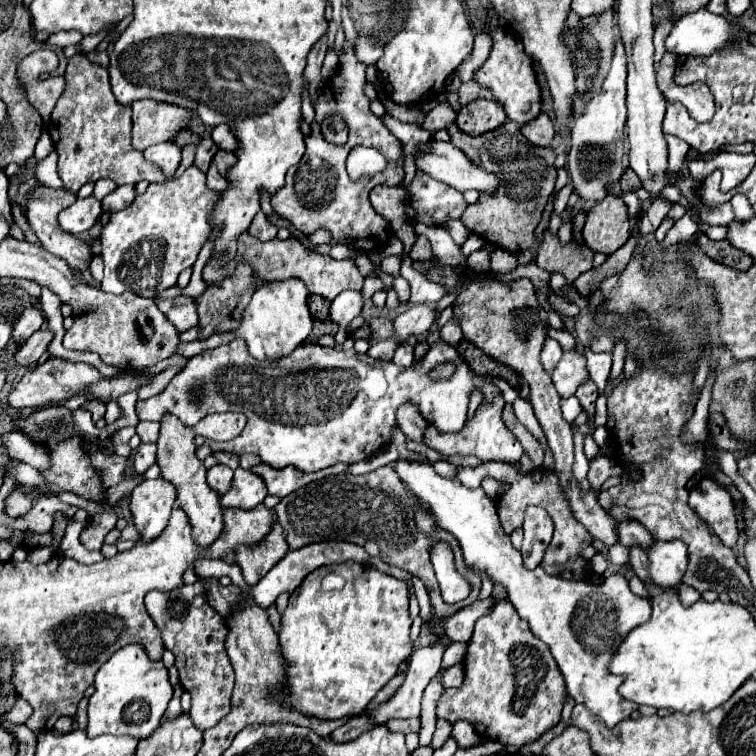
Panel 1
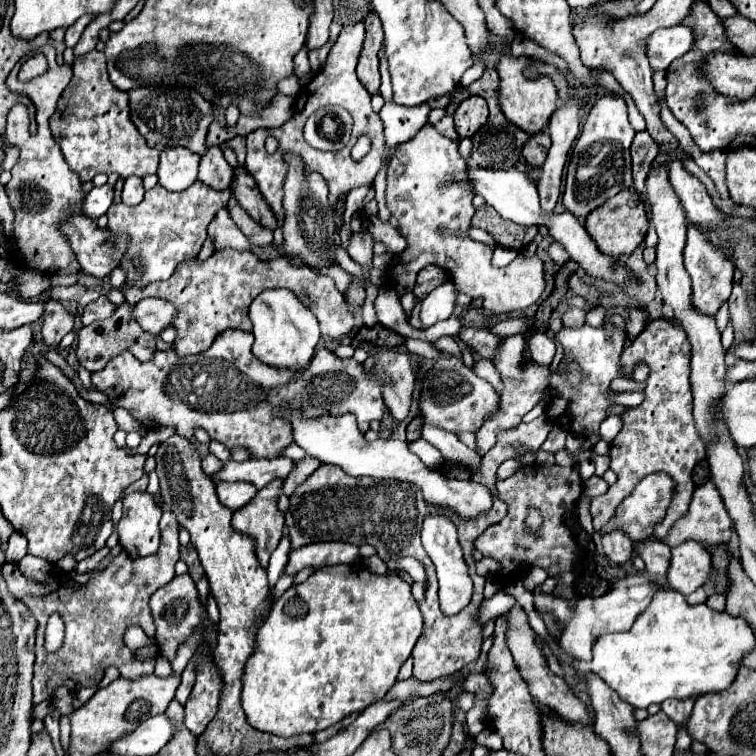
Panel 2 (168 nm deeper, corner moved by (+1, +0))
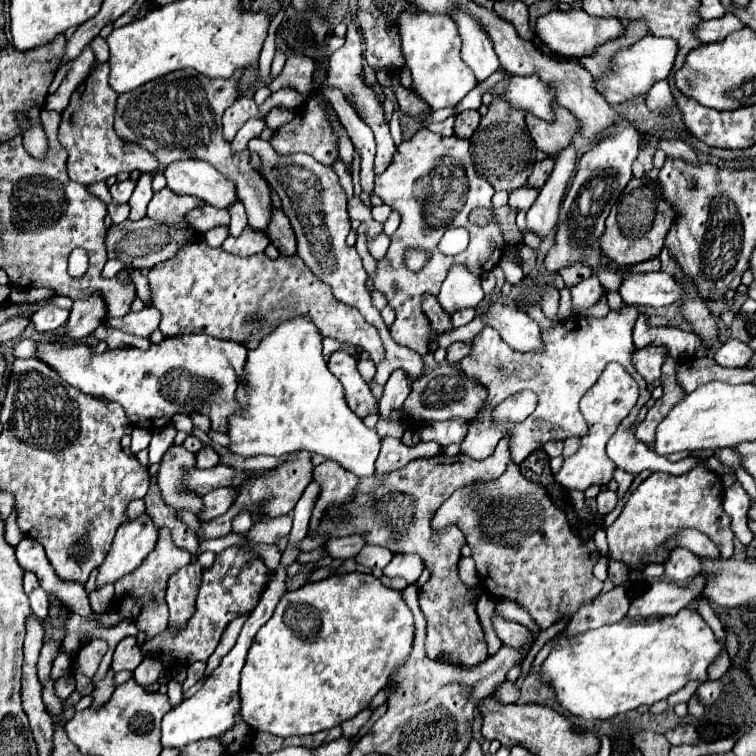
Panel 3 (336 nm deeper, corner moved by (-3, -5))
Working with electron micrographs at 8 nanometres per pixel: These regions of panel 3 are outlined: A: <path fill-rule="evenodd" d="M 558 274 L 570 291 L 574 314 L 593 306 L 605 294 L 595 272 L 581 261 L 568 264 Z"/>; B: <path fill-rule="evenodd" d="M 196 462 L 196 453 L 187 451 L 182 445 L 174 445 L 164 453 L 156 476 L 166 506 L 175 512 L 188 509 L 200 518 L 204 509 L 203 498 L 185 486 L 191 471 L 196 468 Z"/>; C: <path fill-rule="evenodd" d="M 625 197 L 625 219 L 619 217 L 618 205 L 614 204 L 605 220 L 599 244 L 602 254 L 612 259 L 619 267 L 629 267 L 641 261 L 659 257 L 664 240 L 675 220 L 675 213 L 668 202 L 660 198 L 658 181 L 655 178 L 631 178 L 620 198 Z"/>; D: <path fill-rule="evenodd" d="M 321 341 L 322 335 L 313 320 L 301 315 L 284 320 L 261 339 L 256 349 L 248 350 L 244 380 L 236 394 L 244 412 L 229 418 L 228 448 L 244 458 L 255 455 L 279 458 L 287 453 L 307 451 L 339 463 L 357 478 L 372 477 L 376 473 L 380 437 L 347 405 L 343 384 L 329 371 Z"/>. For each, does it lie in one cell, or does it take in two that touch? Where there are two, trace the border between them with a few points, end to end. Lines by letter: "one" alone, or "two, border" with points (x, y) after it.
A: two, border (594, 272), (580, 280), (567, 287)
B: one
C: one
D: one

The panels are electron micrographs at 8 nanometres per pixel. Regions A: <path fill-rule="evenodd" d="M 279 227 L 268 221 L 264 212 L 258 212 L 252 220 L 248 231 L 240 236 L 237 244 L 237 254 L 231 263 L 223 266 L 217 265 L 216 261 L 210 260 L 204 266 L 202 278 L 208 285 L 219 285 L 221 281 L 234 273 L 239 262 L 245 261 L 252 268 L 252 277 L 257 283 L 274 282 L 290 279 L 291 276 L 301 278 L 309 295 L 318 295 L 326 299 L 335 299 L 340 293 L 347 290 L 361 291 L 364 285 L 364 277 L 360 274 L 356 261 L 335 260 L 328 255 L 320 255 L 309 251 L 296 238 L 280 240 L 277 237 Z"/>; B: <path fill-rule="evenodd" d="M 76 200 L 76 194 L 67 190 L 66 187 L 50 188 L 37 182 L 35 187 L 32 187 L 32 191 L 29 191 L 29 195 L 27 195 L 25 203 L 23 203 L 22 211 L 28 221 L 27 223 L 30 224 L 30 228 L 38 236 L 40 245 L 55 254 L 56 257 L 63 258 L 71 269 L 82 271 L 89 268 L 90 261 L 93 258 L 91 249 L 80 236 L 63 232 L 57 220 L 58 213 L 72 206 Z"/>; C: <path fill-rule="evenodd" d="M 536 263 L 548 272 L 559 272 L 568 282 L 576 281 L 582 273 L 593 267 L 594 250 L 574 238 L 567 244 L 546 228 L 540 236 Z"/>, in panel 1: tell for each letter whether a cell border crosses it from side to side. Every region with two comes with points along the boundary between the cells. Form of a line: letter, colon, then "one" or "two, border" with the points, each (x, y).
A: two, border (247, 233), (261, 240), (277, 237)
B: one
C: one

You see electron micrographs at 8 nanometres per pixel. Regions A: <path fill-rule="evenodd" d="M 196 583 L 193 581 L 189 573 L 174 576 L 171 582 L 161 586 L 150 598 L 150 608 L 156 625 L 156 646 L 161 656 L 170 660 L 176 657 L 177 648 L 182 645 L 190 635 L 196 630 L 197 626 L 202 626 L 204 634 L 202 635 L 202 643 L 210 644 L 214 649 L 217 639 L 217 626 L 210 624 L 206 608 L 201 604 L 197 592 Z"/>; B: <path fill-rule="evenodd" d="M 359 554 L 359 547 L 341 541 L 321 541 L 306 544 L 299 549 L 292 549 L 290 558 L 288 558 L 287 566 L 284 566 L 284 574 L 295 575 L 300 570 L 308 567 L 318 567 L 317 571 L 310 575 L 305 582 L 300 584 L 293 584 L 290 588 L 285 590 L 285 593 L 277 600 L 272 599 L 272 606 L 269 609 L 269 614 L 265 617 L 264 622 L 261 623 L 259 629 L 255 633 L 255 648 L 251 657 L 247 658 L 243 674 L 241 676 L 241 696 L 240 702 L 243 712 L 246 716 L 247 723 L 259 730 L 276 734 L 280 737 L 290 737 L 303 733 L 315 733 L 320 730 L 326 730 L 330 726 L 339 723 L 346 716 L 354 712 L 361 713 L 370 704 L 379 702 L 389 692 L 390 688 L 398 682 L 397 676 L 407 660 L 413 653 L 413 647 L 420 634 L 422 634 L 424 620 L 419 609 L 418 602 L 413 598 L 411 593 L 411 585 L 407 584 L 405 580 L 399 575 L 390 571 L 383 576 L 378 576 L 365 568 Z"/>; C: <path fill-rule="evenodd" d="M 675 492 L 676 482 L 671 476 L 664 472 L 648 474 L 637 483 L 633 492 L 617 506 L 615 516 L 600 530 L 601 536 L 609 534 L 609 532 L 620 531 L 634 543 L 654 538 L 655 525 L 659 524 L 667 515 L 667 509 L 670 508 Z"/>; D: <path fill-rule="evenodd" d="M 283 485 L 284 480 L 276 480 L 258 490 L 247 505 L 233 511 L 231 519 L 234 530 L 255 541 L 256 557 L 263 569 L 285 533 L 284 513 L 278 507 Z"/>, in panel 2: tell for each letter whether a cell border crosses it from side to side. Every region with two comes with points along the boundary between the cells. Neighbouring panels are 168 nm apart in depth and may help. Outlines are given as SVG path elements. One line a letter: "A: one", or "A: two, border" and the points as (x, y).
A: one
B: two, border (359, 561), (338, 563), (318, 567)
C: one
D: one

